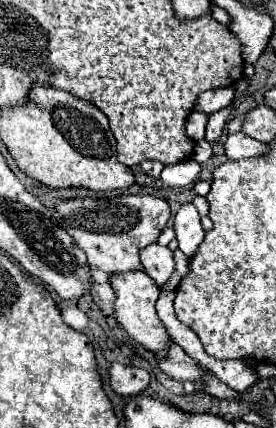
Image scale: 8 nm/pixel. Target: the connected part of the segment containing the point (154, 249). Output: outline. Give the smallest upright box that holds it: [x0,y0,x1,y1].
[140,243,176,285]

